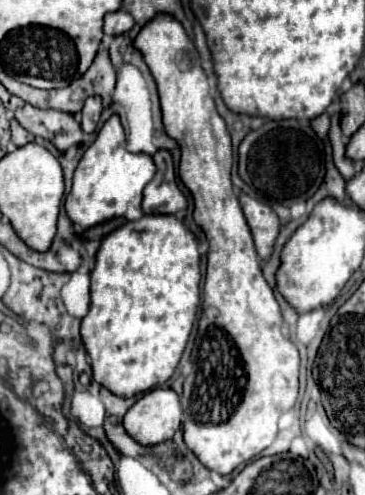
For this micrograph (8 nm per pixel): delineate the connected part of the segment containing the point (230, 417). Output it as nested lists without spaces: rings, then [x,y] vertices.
[[[155,17],[155,21],[147,21],[147,25],[143,25],[135,37],[135,49],[143,53],[143,59],[157,83],[165,133],[175,139],[181,149],[179,177],[193,195],[193,219],[209,241],[199,331],[191,351],[191,373],[185,377],[181,395],[183,439],[207,469],[229,475],[237,465],[251,461],[273,443],[279,415],[295,405],[299,395],[299,351],[283,335],[279,305],[271,287],[263,279],[249,225],[231,185],[231,137],[225,121],[217,113],[213,97],[209,95],[207,73],[201,67],[201,57],[193,41],[185,33],[183,25],[175,21],[175,17]]]

